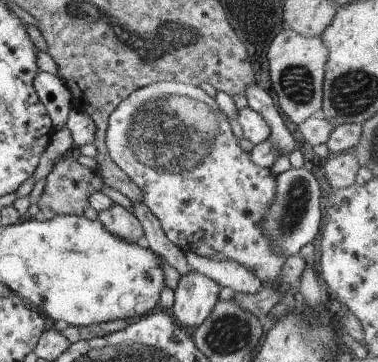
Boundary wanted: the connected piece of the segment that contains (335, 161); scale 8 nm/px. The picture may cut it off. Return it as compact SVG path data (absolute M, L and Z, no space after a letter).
M352 151L330 155L323 162L326 179L333 189L350 187L361 167Z

